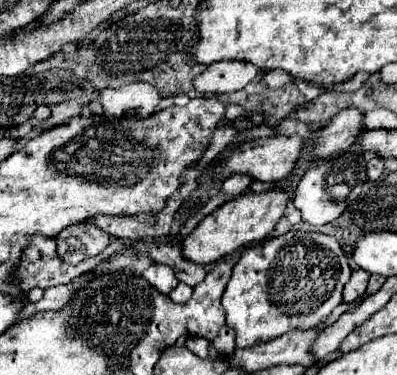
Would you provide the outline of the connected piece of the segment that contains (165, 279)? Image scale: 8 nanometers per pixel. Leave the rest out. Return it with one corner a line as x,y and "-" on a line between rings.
150,264
144,270
144,278
162,294
170,294
178,286
178,278
174,276
172,268
164,264

